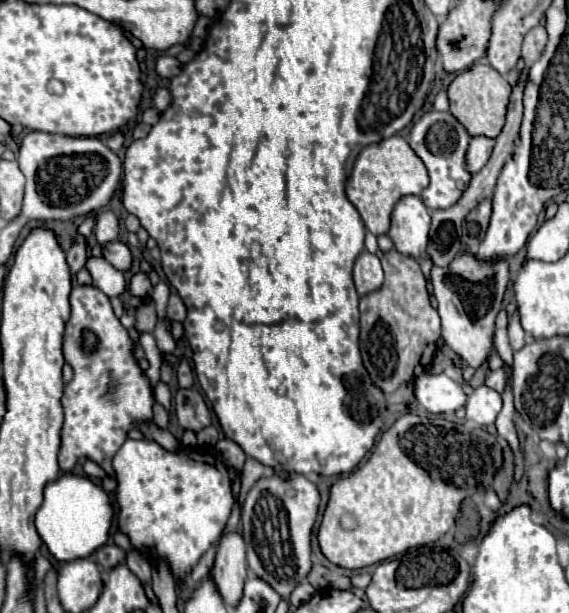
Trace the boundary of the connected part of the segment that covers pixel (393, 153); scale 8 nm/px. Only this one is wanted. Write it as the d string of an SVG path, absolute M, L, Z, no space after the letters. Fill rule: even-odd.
M391 136L377 144L369 144L359 152L353 164L353 172L345 182L345 194L361 214L365 228L375 236L379 236L389 230L391 212L397 200L407 194L419 196L427 184L429 184L427 170L423 162L417 158L417 154L411 150L407 140L401 136Z

